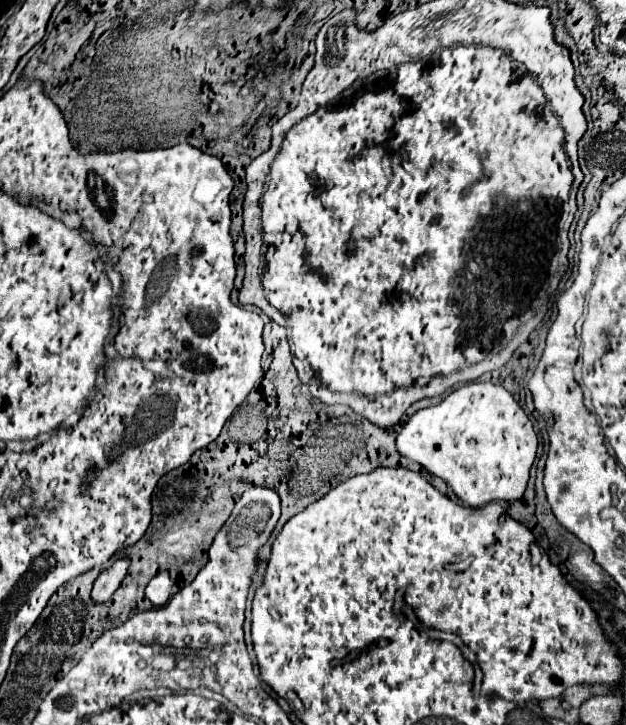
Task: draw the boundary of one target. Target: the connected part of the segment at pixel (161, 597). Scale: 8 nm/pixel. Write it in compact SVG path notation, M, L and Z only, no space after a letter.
M161 571L157 577L153 577L145 589L147 599L153 605L165 605L167 599L170 599L172 593L173 582L169 579L169 573Z

